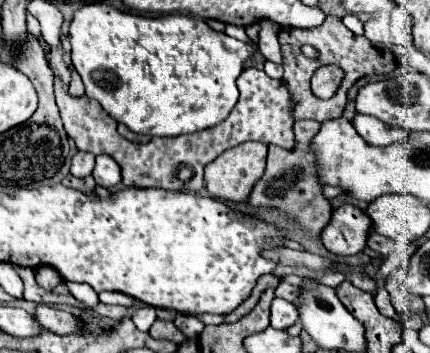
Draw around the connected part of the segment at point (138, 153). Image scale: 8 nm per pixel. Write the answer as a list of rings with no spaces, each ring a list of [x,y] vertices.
[[[248,67],[242,71],[238,79],[240,99],[234,111],[216,127],[208,127],[204,131],[178,135],[178,137],[154,137],[150,143],[140,145],[124,139],[116,131],[116,121],[96,103],[94,99],[80,97],[74,99],[68,95],[68,89],[62,87],[60,79],[56,77],[56,103],[60,107],[60,115],[64,121],[66,133],[76,141],[80,151],[92,151],[94,155],[106,153],[110,155],[122,169],[124,185],[126,187],[164,187],[172,191],[190,191],[198,193],[204,183],[204,167],[214,161],[226,149],[232,149],[244,141],[262,141],[274,143],[280,147],[294,147],[292,135],[292,95],[284,81],[276,81],[268,77],[264,71]]]

